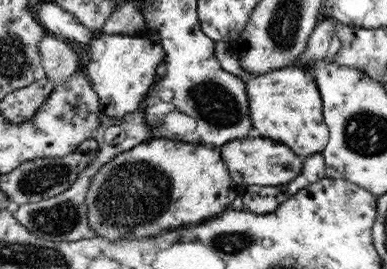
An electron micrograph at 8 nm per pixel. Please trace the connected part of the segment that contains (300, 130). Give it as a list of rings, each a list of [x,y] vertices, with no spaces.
[[[301,66],[276,69],[264,75],[240,74],[244,82],[250,121],[260,137],[274,139],[290,147],[294,155],[310,157],[327,144],[328,130],[322,121],[322,100],[313,74]]]

